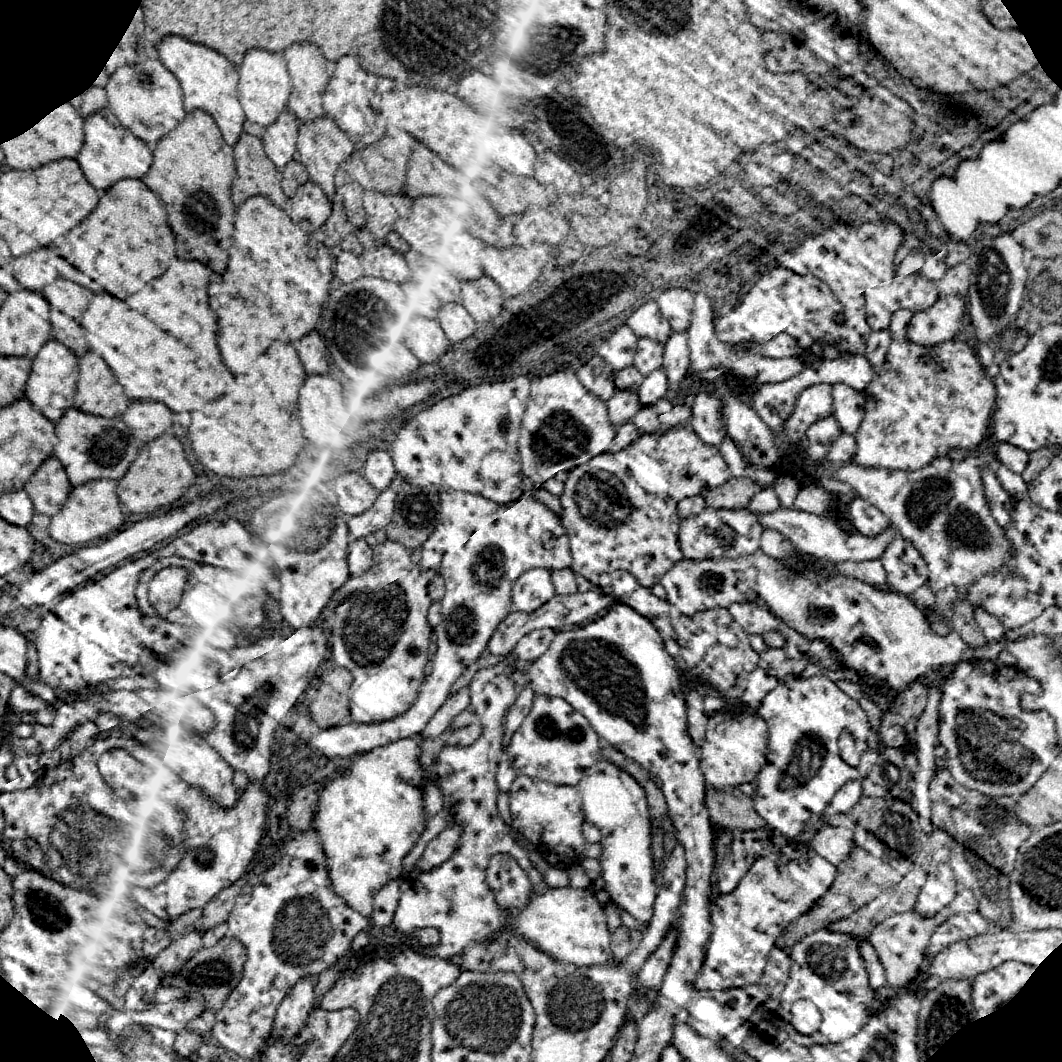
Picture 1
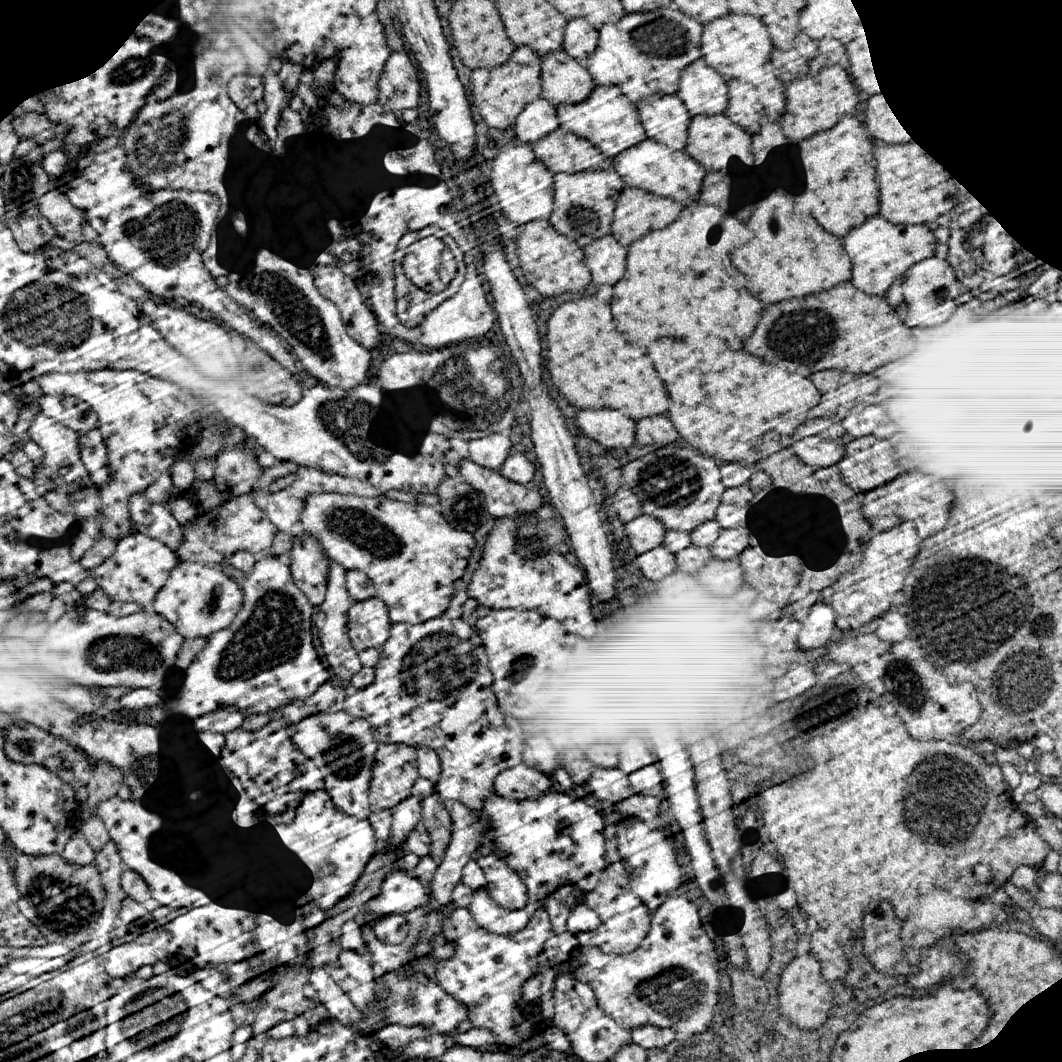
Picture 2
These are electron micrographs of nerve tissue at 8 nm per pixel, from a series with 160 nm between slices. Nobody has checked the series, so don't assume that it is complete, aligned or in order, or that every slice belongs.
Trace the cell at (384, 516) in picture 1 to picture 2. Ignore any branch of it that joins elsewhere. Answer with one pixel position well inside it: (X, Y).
(504, 498)

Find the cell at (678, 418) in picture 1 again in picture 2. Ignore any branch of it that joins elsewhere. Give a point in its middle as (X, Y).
(539, 753)

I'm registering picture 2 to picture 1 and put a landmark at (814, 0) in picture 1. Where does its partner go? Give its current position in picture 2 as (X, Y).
(920, 961)

